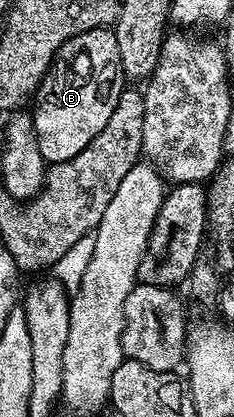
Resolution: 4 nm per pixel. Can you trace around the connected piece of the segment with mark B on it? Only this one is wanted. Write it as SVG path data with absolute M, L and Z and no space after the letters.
M113 29L87 30L84 34L77 34L74 38L68 39L55 54L48 74L33 95L32 113L42 158L47 164L53 164L70 160L72 156L84 152L84 148L88 148L88 144L92 144L92 140L96 140L96 136L104 132L104 124L112 120L116 100L120 100L124 89L120 44Z

